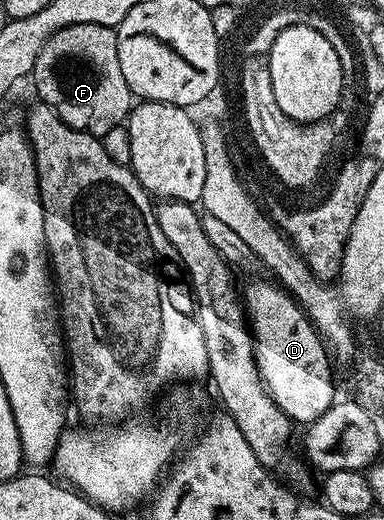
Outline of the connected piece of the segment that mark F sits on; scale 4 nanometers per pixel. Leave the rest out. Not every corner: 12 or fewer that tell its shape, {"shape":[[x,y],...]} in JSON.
{"shape":[[69,25],[30,73],[65,125],[124,126],[116,28]]}

